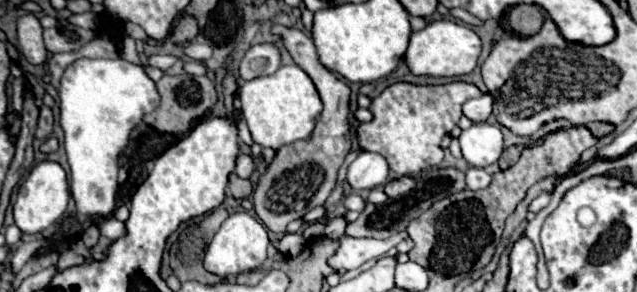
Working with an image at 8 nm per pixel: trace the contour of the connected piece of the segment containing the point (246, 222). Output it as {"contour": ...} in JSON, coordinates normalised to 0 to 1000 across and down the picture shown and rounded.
{"contour":[[[369,726],[363,733],[347,781],[341,788],[341,801],[334,808],[331,836],[325,842],[322,884],[319,884],[319,911],[325,932],[338,938],[338,945],[372,945],[378,932],[391,932],[391,925],[403,925],[416,884],[419,884],[419,842],[422,842],[422,808],[419,788],[410,760],[403,760],[394,733],[381,726]]]}

